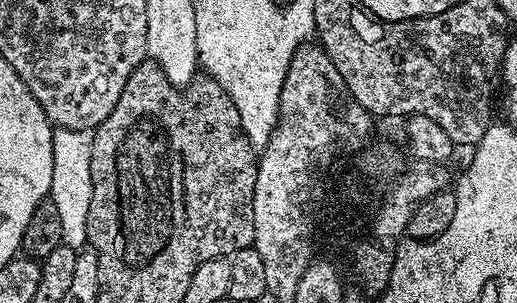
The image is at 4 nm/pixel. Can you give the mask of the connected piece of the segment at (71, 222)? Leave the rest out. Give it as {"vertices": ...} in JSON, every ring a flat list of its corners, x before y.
{"vertices":[[56,128,53,132,53,183,49,199,57,203,57,211,61,215,63,244,76,251,87,245,89,199,93,195,91,138,92,134,85,129]]}

